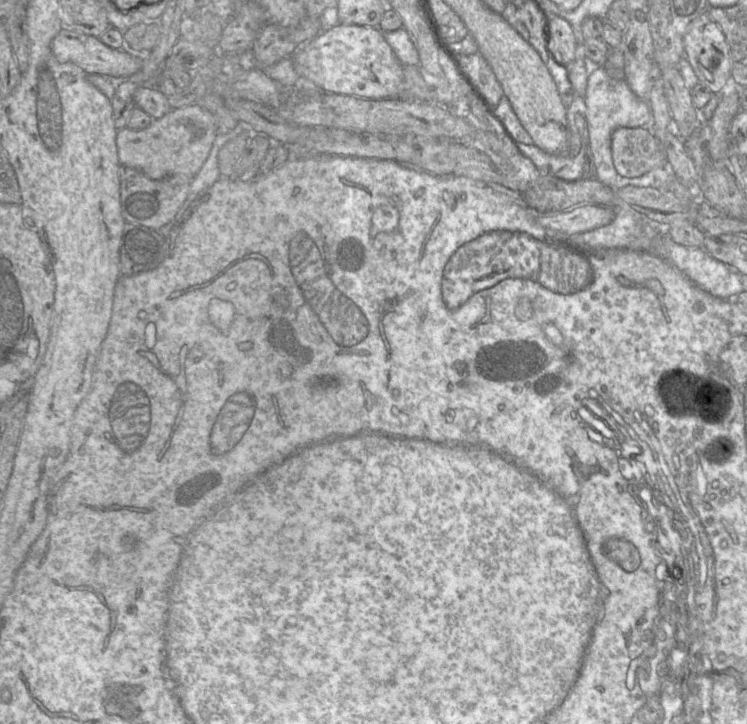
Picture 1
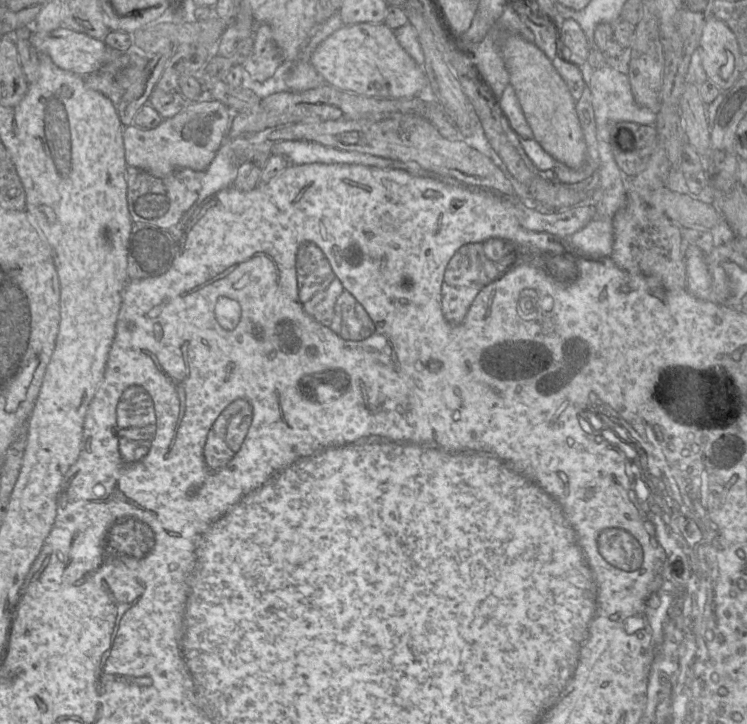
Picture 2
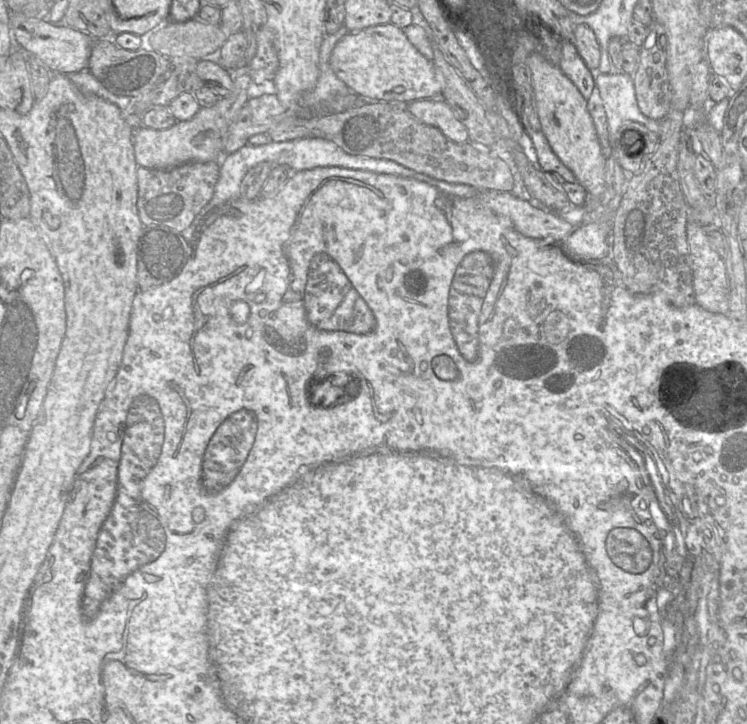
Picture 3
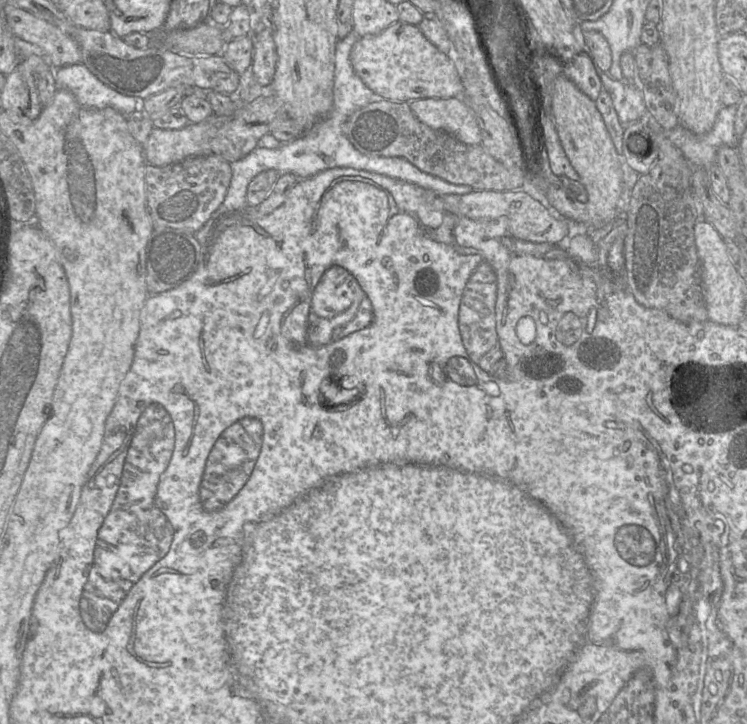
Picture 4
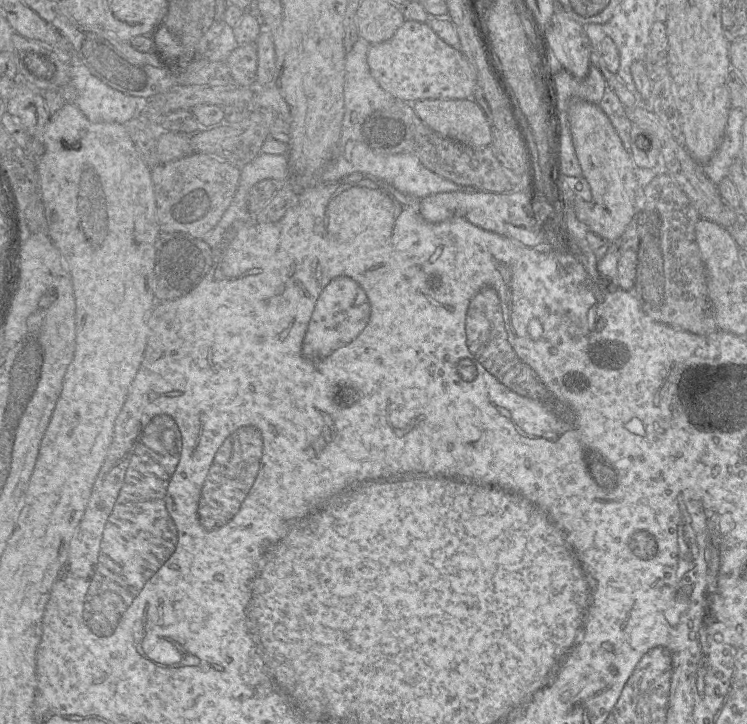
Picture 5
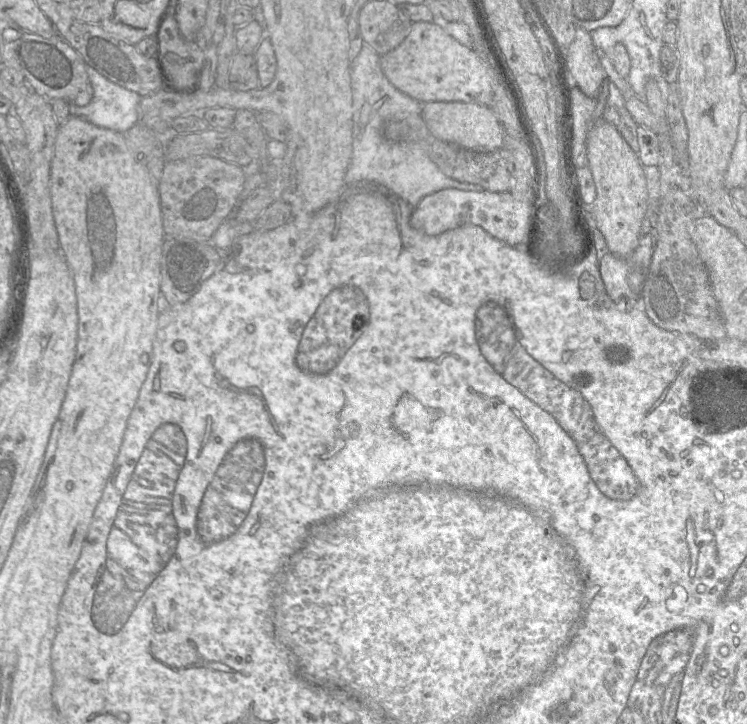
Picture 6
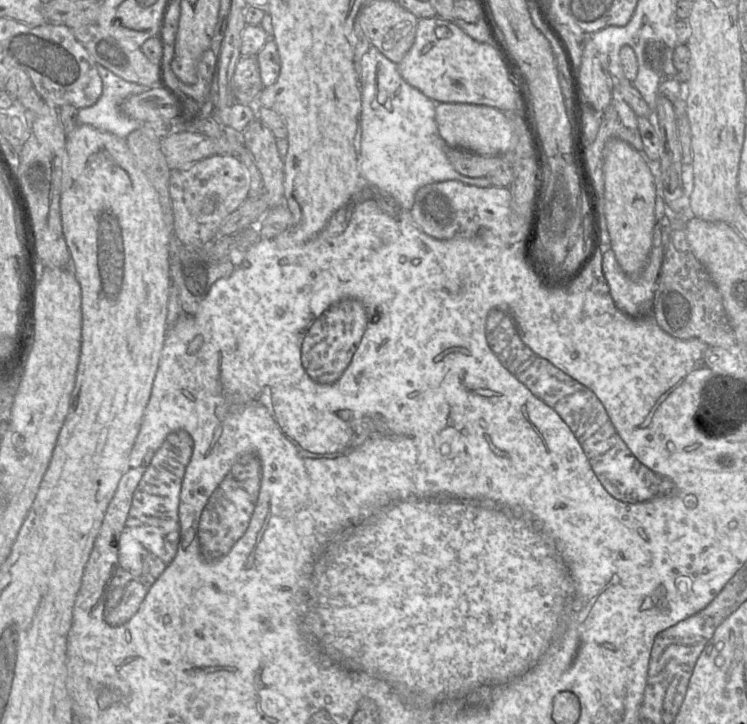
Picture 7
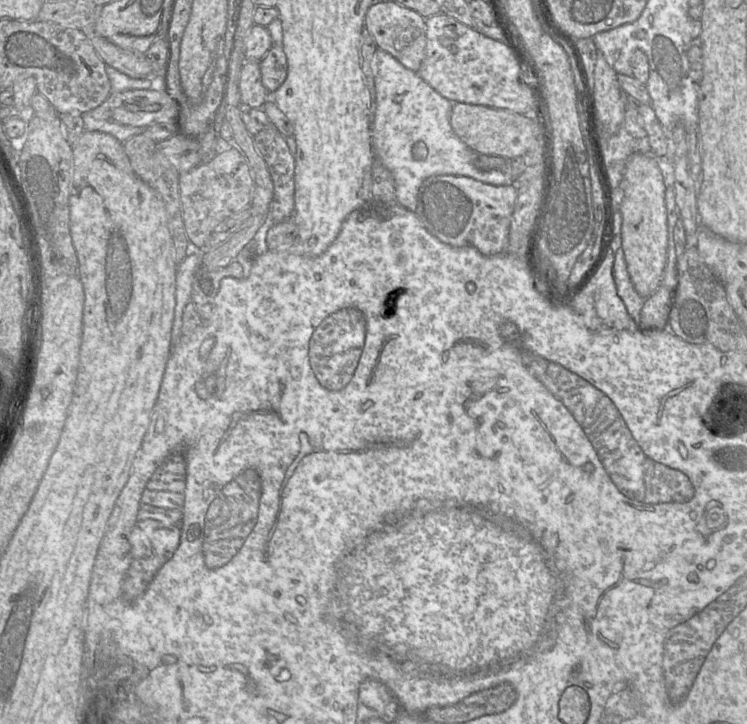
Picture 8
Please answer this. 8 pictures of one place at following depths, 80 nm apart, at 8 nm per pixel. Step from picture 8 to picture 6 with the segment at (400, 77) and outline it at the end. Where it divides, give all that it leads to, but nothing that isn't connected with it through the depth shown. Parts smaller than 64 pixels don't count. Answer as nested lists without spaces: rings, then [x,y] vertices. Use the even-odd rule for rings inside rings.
[[[364,42],[358,56],[351,62],[351,87],[353,106],[353,152],[346,171],[346,184],[370,182],[377,184],[389,193],[411,206],[412,209],[420,200],[431,193],[447,188],[456,188],[467,191],[485,191],[481,186],[463,183],[446,176],[436,164],[427,156],[425,151],[415,142],[391,142],[381,135],[382,125],[390,119],[404,120],[410,115],[421,115],[421,102],[395,88],[382,71],[380,55]]]

